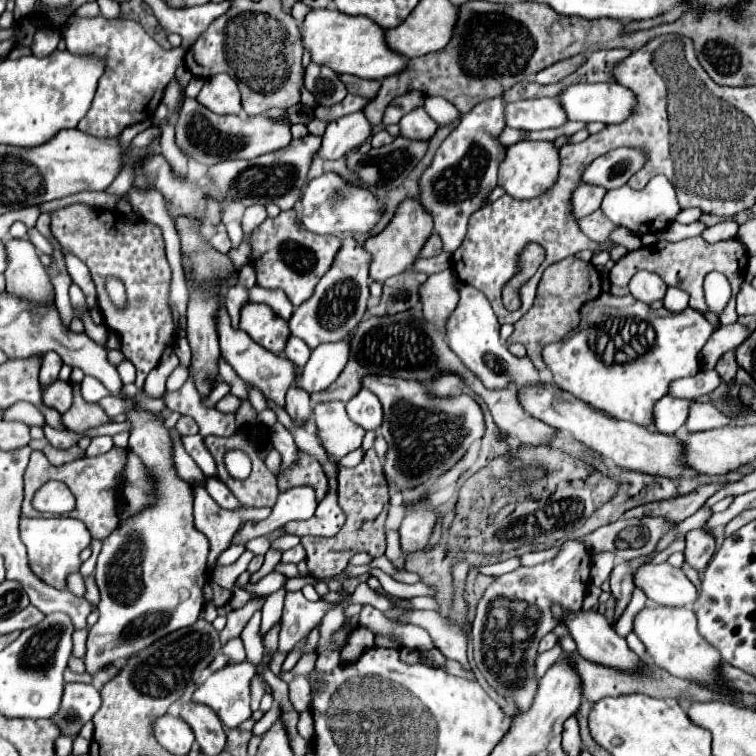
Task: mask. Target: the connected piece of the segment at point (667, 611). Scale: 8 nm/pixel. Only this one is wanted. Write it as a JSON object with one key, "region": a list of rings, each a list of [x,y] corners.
{"region":[[[646,605],[642,611],[636,613],[632,631],[646,645],[646,651],[652,657],[652,661],[658,663],[660,667],[666,667],[666,671],[670,671],[672,675],[678,675],[682,679],[696,679],[698,683],[708,685],[708,687],[718,683],[720,655],[698,633],[698,621],[696,621],[696,613],[692,609],[662,607],[662,605],[648,607]]]}

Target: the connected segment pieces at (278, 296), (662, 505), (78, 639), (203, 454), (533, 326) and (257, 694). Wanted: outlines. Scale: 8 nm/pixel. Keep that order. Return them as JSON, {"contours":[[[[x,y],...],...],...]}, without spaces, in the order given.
{"contours":[[[[254,287],[248,291],[250,295],[250,301],[262,301],[266,305],[272,307],[272,311],[282,317],[284,321],[288,321],[294,313],[294,307],[292,303],[286,299],[286,295],[282,295],[282,291],[262,291],[260,287]]],[[[720,483],[702,485],[702,487],[698,487],[696,491],[692,491],[688,495],[680,495],[680,497],[674,497],[674,499],[664,499],[664,501],[638,505],[638,507],[626,511],[624,517],[630,519],[630,517],[642,517],[642,515],[662,515],[666,519],[676,519],[676,523],[680,523],[686,517],[694,515],[708,501],[708,497],[712,497],[720,487],[722,487]]],[[[88,629],[74,631],[74,651],[72,651],[74,657],[84,657],[84,653],[86,653],[86,635],[88,635]]],[[[190,435],[190,437],[182,437],[184,447],[188,451],[188,455],[196,461],[196,465],[202,469],[202,473],[206,477],[214,477],[218,479],[218,471],[216,471],[216,461],[210,455],[210,451],[204,445],[204,437],[202,435]]],[[[566,257],[562,263],[550,265],[538,285],[538,295],[534,301],[532,311],[526,313],[516,325],[514,333],[508,337],[508,343],[522,343],[528,351],[528,359],[534,363],[538,371],[546,369],[546,363],[542,361],[542,349],[550,343],[560,341],[566,333],[576,329],[580,325],[580,309],[590,299],[596,299],[602,293],[600,287],[600,273],[592,263],[580,261],[576,257]]],[[[258,675],[258,677],[252,681],[252,711],[258,711],[262,695],[264,695],[264,683],[262,683],[260,675]]]]}

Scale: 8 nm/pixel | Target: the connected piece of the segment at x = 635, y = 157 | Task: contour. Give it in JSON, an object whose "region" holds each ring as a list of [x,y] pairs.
{"region":[[[620,147],[594,159],[582,177],[582,183],[602,185],[604,189],[618,189],[646,165],[646,151],[640,147]]]}

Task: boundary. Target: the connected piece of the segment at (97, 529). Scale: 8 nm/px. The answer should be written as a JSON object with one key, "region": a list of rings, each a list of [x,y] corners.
{"region":[[[114,447],[112,451],[108,451],[104,455],[98,455],[98,457],[80,457],[76,461],[72,461],[72,463],[52,465],[42,451],[32,451],[30,463],[28,463],[28,469],[26,469],[26,475],[24,475],[26,497],[24,497],[24,505],[22,505],[22,515],[30,515],[30,517],[40,515],[32,507],[32,497],[46,481],[56,479],[56,481],[66,483],[68,489],[76,497],[76,509],[70,513],[70,517],[80,519],[82,523],[86,523],[92,539],[106,539],[120,525],[118,505],[120,505],[120,491],[122,491],[122,487],[126,483],[124,481],[126,457],[128,457],[128,449]]]}

